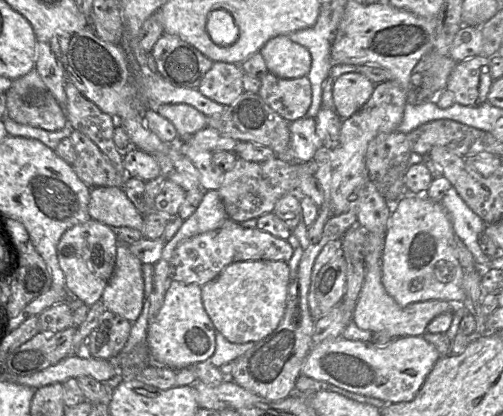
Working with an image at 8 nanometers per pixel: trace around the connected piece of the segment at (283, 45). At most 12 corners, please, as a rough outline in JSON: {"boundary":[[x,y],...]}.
{"boundary":[[287,35],[261,48],[269,72],[281,78],[307,76],[309,50]]}

